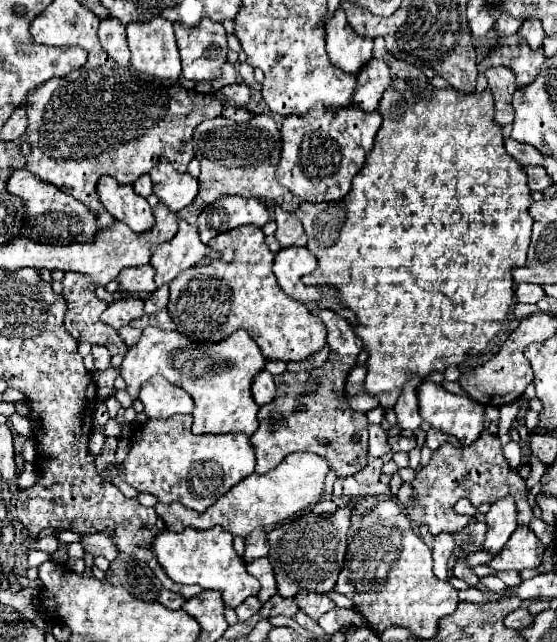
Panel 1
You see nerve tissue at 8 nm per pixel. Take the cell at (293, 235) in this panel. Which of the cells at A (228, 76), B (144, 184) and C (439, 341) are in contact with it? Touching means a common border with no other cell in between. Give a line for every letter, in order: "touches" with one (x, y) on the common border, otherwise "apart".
A: apart
B: apart
C: touches (303, 228)

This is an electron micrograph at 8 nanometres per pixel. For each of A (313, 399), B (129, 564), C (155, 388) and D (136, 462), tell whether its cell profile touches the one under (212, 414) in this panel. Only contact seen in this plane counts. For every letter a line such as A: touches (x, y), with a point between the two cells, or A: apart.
A: touches (257, 420)
B: apart
C: touches (174, 384)
D: touches (212, 433)

